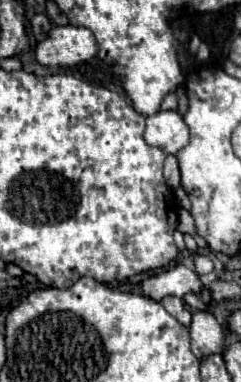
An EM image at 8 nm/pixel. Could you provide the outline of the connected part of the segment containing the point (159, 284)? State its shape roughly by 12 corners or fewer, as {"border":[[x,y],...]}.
{"border":[[178,263],[142,281],[146,297],[200,295],[204,285]]}

